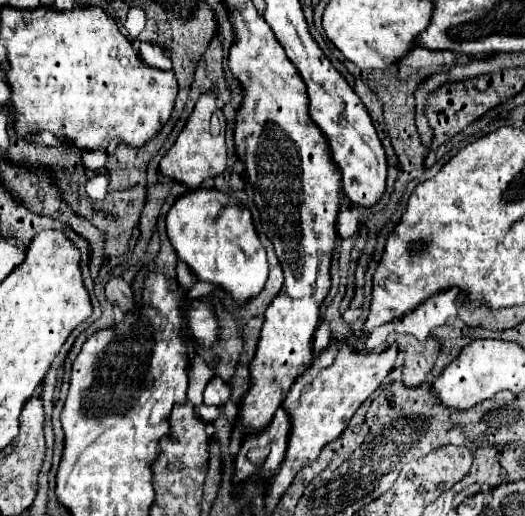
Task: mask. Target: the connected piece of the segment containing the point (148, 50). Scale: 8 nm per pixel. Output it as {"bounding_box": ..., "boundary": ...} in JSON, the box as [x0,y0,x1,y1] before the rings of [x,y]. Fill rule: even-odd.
{"bounding_box":[138,43,170,67],"boundary":[[[142,43],[138,57],[140,57],[144,63],[148,63],[150,67],[160,67],[160,61],[170,61],[170,59],[164,55],[164,49],[158,47],[158,45],[152,45],[152,43]]]}

